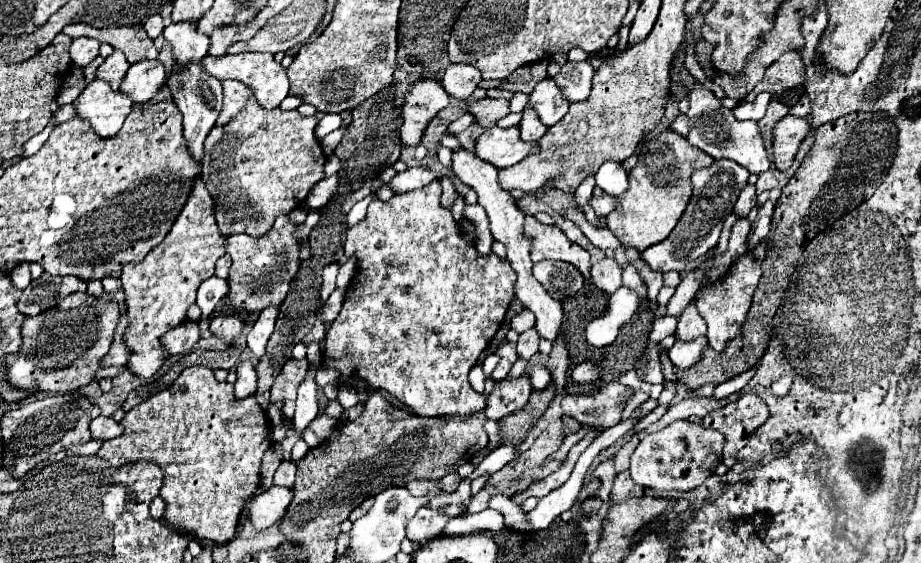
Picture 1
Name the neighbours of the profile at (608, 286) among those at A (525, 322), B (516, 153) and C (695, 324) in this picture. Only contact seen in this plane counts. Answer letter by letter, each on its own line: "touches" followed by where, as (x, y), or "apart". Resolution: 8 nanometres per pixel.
A: apart
B: apart
C: apart

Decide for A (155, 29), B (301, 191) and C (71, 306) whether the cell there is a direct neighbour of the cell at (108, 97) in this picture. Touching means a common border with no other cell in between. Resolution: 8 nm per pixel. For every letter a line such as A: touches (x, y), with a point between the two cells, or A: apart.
A: apart
B: apart
C: apart

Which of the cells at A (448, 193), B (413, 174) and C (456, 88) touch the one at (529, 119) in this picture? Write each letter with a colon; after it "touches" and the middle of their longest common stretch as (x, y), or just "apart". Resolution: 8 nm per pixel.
A: apart
B: apart
C: apart

